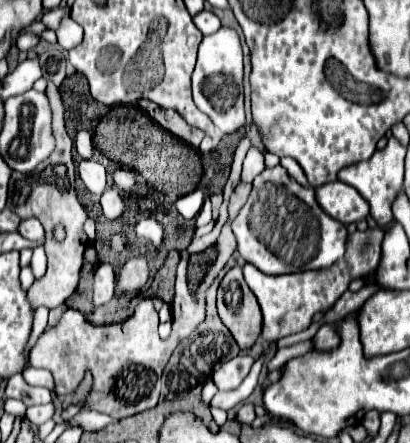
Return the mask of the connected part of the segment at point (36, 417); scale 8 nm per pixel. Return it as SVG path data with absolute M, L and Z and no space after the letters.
M50 402L50 404L44 404L44 406L30 406L28 412L26 412L26 418L28 418L32 424L36 424L36 426L44 424L44 422L50 420L52 416L54 416L54 404L52 404L52 402Z

